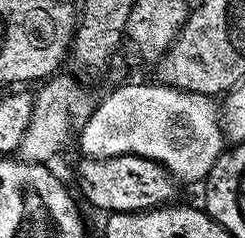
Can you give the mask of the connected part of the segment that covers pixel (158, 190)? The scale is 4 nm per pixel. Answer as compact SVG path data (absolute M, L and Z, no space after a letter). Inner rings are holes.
M120 154L114 158L80 159L77 166L77 186L81 194L97 210L114 214L135 214L139 210L156 210L166 205L173 194L175 182L157 162L134 154Z

